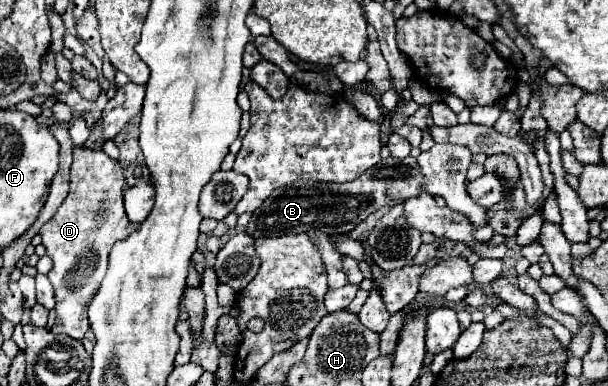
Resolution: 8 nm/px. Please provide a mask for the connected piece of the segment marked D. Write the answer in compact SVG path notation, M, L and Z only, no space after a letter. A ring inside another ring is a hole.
M76 147L74 149L74 163L70 169L70 193L64 199L64 203L60 205L60 209L56 211L56 215L40 229L42 235L42 245L46 247L48 257L54 261L52 271L48 273L48 279L56 291L56 323L52 327L52 333L62 333L74 339L82 339L86 335L86 331L90 331L90 321L88 321L88 305L90 299L94 299L104 275L106 275L106 267L108 267L108 255L110 249L116 241L126 239L126 235L130 235L136 227L130 225L130 221L126 219L124 209L124 189L126 189L126 179L122 173L122 167L118 161L110 159L106 153L90 153L84 147Z

